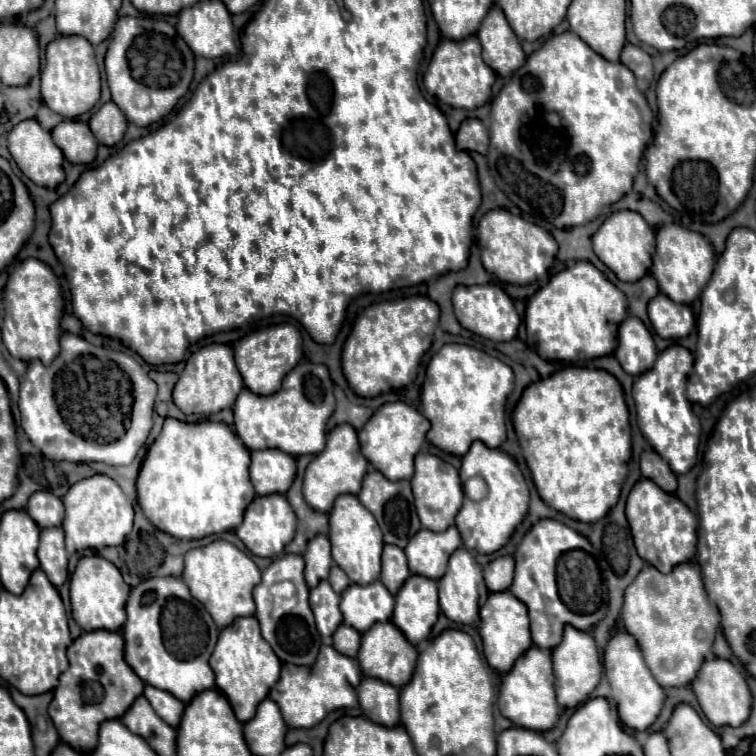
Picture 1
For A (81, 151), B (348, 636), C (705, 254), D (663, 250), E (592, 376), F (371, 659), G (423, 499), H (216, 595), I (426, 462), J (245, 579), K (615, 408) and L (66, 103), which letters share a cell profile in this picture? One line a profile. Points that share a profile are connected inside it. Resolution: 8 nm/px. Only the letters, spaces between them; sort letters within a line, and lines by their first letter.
A
B
C D
E K
F
G I
H J
L

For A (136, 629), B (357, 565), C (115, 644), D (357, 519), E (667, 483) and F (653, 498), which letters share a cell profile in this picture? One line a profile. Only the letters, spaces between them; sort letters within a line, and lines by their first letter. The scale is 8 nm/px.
A
B D
C
E
F

